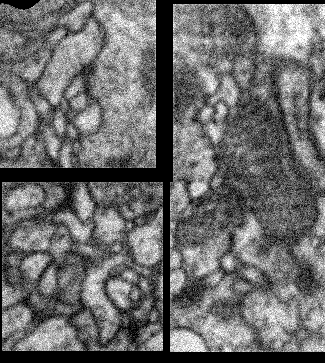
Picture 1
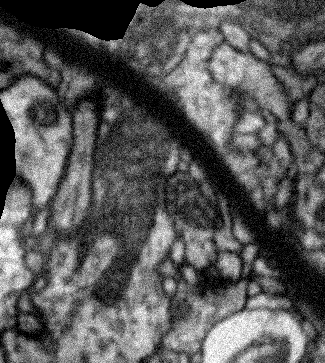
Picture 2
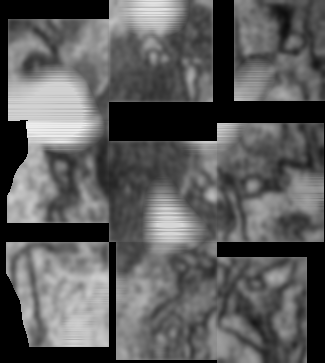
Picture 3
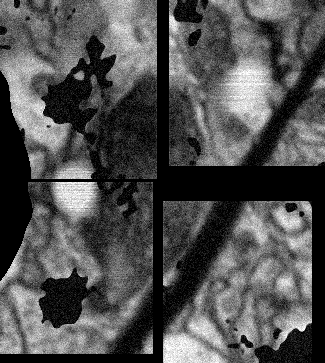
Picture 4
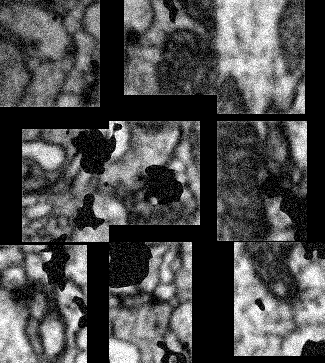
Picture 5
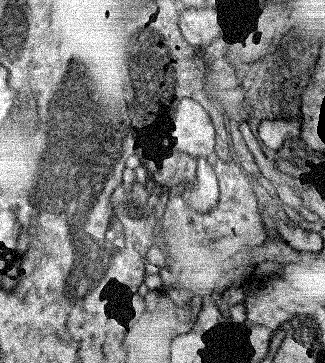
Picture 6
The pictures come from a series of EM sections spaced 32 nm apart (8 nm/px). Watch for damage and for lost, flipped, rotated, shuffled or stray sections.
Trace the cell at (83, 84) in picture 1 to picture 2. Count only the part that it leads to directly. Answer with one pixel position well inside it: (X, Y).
(268, 134)

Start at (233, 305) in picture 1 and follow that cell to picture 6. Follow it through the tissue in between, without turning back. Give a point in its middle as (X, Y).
(166, 320)

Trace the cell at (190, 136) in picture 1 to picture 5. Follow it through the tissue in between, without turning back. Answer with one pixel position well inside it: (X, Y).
(174, 67)

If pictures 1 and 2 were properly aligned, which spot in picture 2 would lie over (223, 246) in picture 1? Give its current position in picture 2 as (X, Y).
(178, 234)

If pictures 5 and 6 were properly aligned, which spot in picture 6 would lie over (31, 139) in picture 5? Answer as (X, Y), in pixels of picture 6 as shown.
(288, 118)

